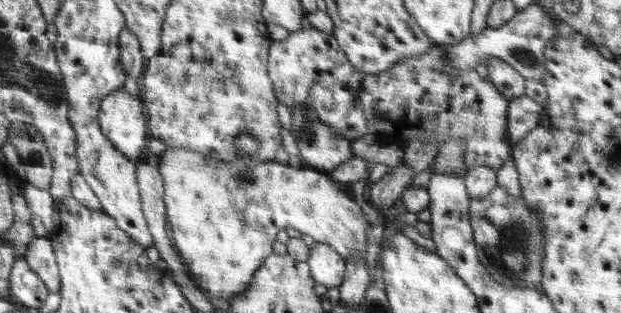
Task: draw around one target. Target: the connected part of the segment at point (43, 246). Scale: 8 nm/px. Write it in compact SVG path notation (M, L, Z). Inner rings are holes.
M36 235L36 238L28 244L25 260L40 276L49 293L59 293L61 280L55 258L55 246L47 236Z

